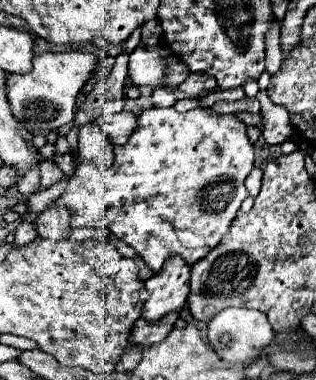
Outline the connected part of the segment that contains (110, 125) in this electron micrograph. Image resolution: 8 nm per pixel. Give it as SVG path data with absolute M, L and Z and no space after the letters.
M121 111L115 115L101 117L101 129L111 139L111 143L115 143L115 145L127 143L129 137L135 133L135 127L137 127L137 115L135 113Z

